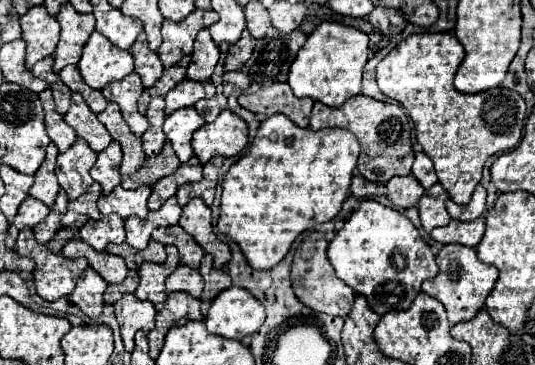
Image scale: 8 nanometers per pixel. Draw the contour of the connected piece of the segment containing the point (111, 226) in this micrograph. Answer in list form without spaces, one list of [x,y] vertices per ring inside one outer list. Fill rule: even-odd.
[[[105,215],[99,221],[87,221],[79,229],[79,237],[97,251],[105,251],[107,243],[125,241],[125,221],[119,215]]]

